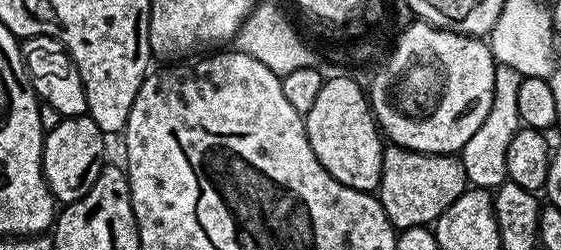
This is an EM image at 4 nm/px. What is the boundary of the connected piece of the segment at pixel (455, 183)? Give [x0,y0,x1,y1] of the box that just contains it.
[376,146,468,229]

